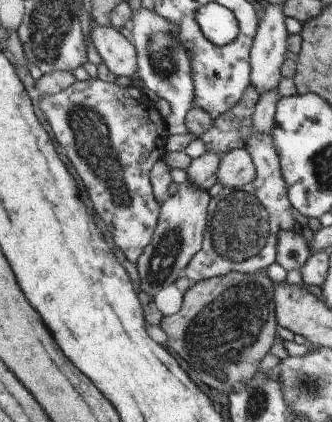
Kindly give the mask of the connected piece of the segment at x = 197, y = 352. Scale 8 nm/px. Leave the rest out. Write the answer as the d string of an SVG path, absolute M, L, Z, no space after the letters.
M263 269L252 274L229 273L202 282L194 283L184 294L184 304L179 313L163 319L161 327L169 335L169 347L183 357L187 363L187 371L199 379L199 383L207 383L207 387L215 387L215 391L237 391L241 385L251 383L255 375L259 375L261 363L275 345L277 335L277 307L274 298L274 281L269 279Z

